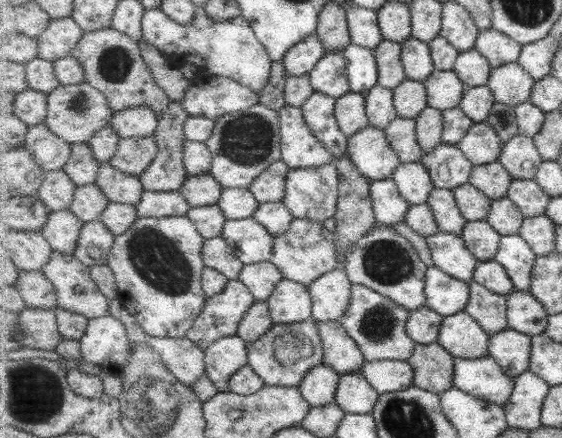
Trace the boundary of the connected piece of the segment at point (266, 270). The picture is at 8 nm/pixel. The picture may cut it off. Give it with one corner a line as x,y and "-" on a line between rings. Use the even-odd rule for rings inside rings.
273,262
249,264
244,266
239,280
249,288
256,301
267,301
273,295
278,283
284,280
284,274

